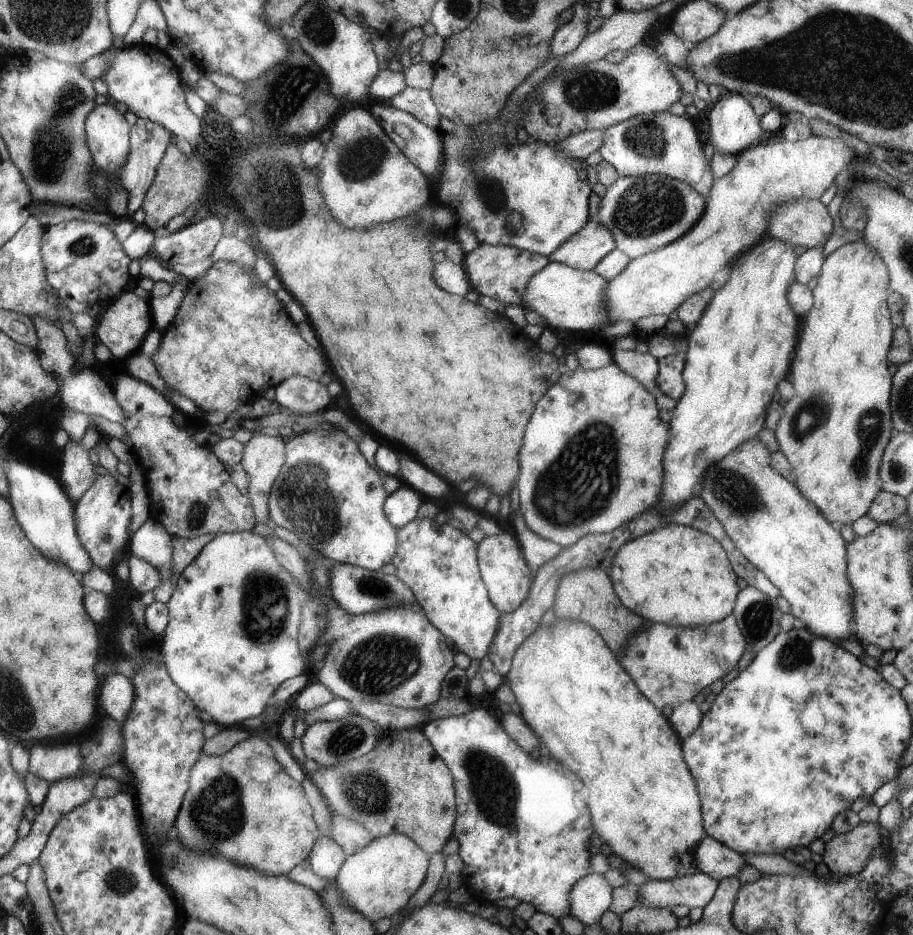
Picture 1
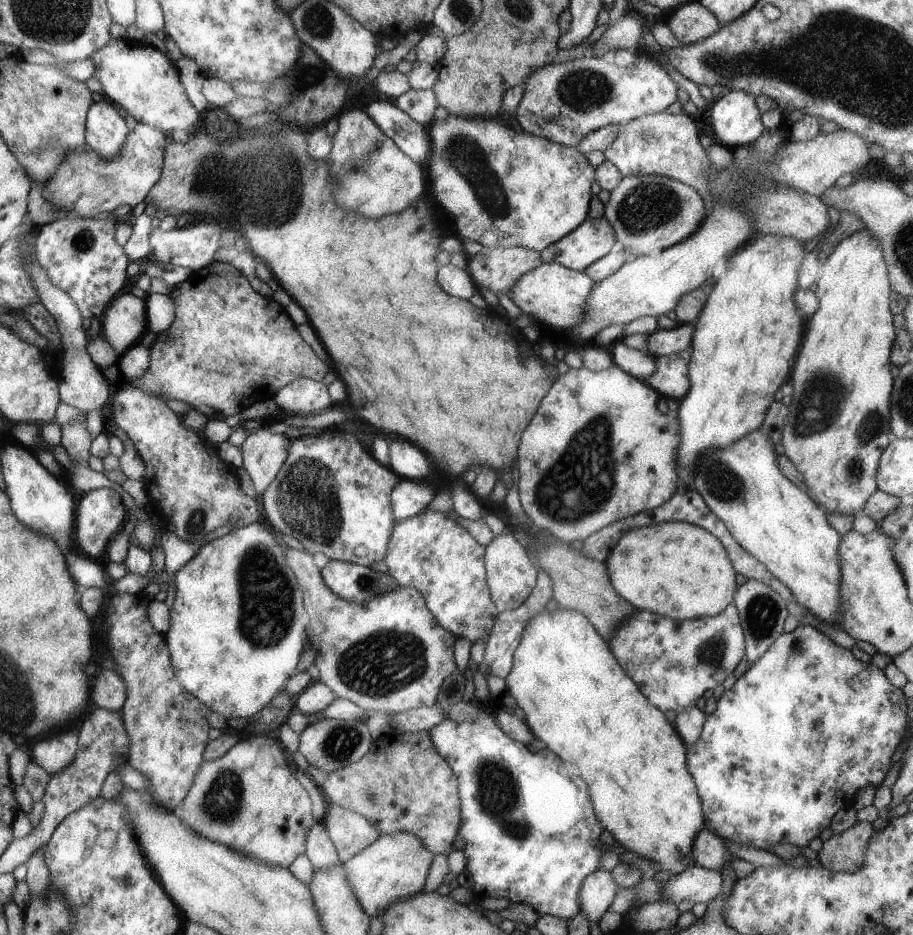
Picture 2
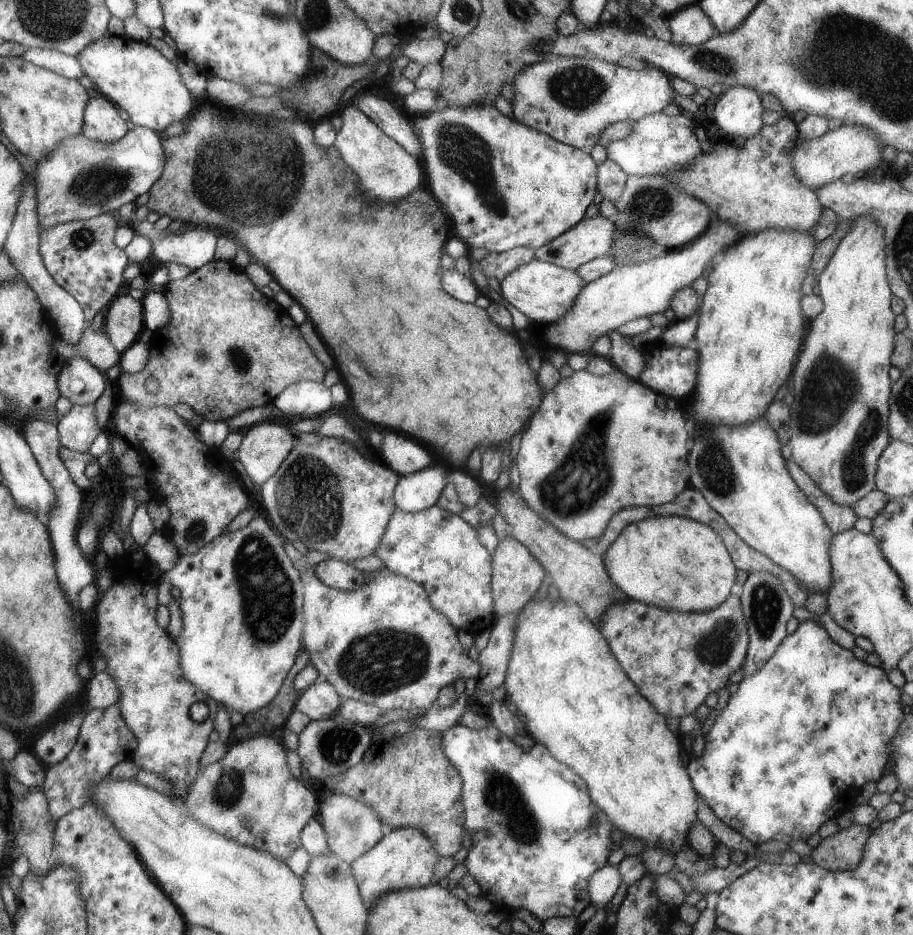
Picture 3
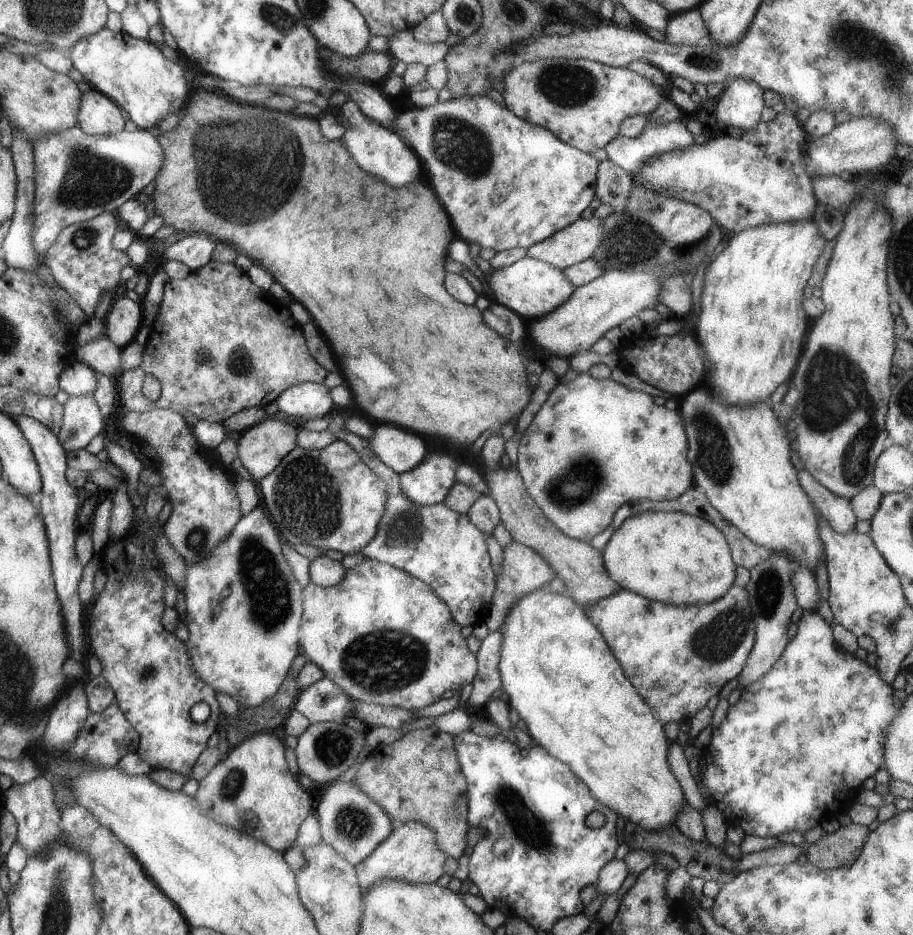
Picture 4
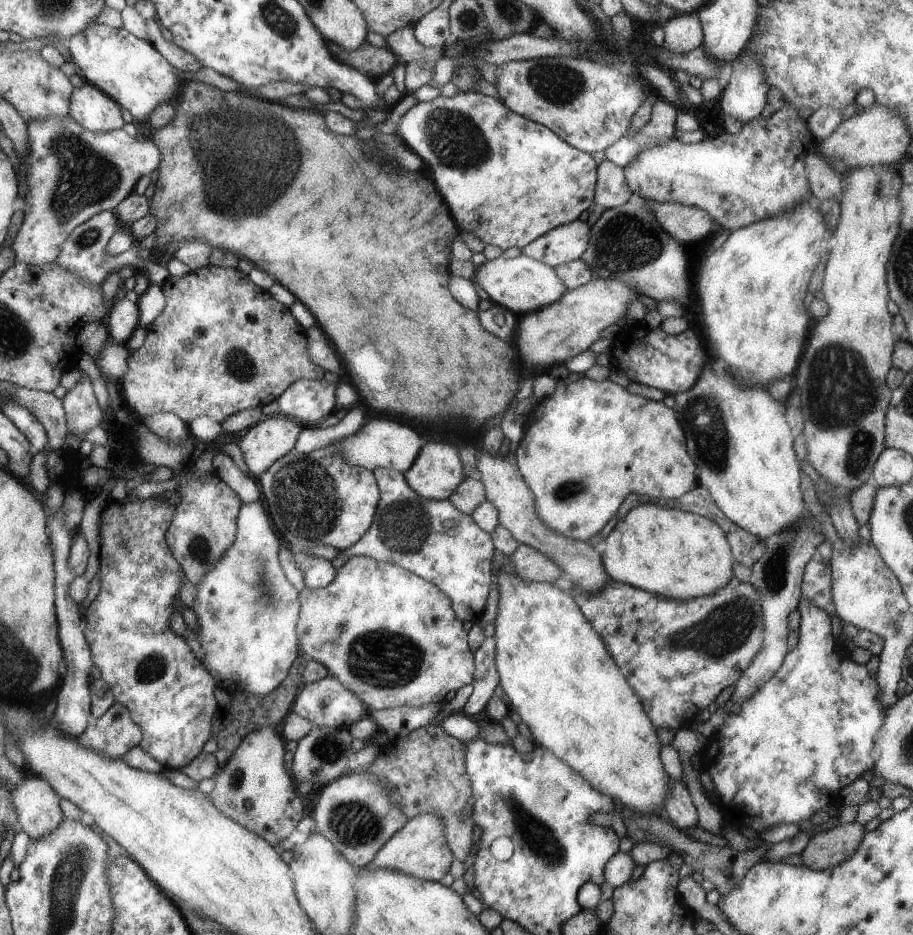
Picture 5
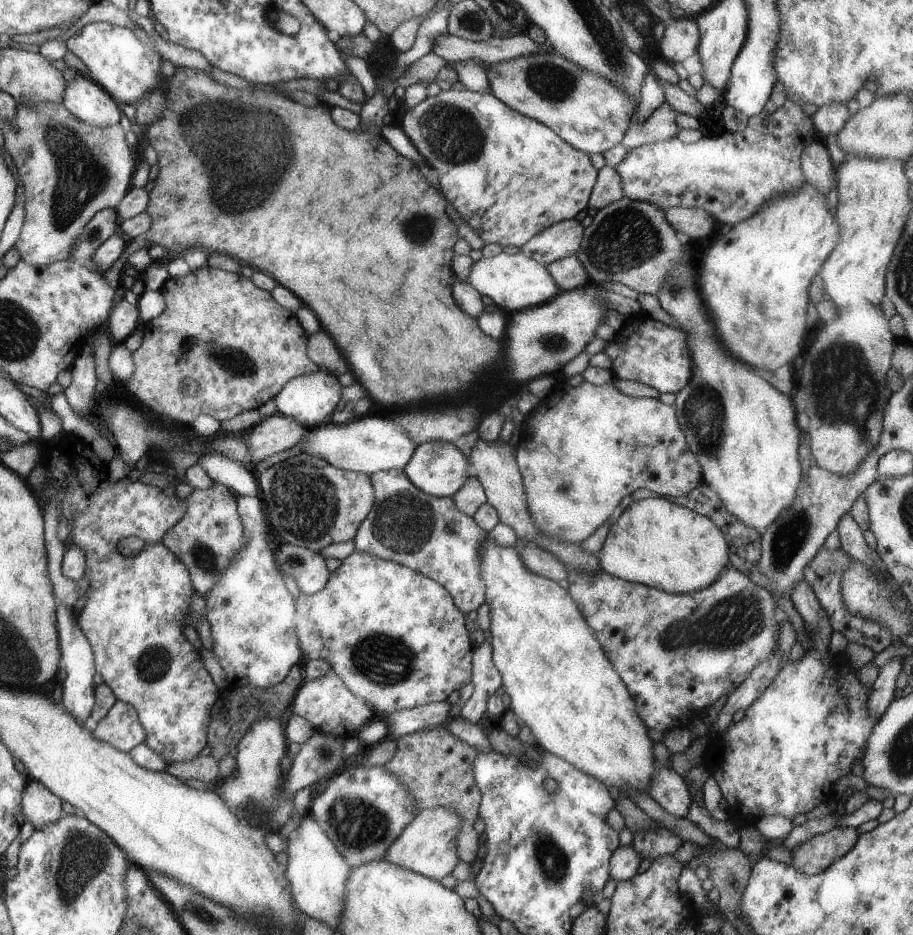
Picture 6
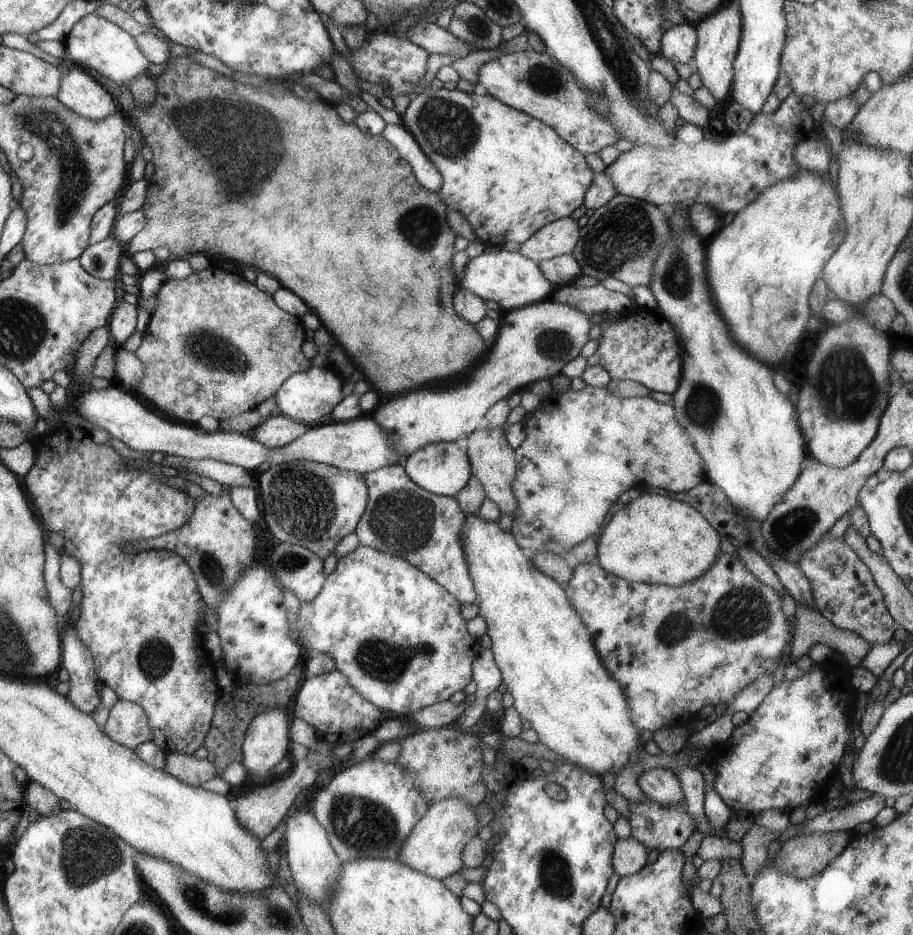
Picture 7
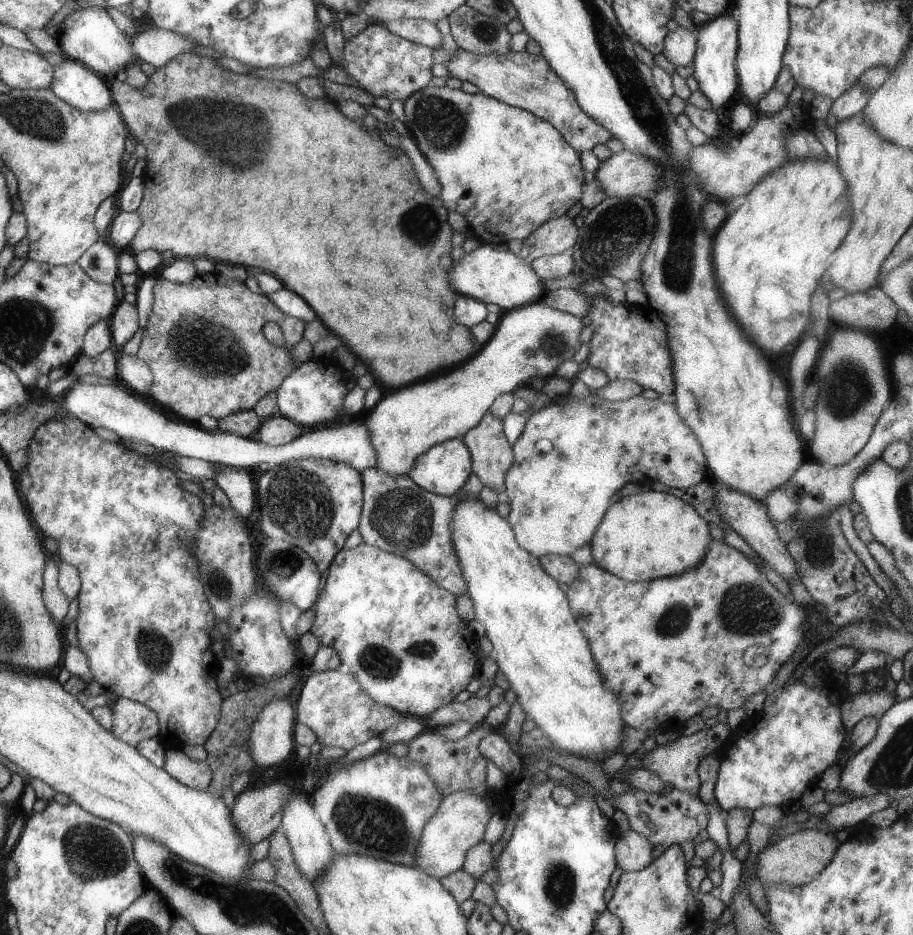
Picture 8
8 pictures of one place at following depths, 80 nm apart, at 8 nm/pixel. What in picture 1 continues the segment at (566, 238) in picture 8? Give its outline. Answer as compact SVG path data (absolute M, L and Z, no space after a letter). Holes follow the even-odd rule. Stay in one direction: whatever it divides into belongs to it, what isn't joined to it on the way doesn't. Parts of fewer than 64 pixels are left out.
M589 221L580 232L562 244L556 252L548 256L549 262L566 264L570 268L593 271L615 246L614 236L604 224Z

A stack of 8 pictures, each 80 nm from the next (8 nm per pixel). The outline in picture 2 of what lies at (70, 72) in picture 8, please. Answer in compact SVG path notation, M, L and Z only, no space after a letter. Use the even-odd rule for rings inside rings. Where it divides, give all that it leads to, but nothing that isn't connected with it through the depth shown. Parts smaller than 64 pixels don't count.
M103 97L102 102L97 101L88 110L86 130L86 143L100 158L106 158L106 162L119 156L131 134L118 108Z

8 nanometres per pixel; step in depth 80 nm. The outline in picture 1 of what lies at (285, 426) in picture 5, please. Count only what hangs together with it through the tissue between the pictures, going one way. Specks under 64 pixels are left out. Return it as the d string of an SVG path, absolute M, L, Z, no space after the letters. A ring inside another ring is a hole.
M256 433L245 445L241 464L250 480L247 496L260 523L273 525L269 507L271 492L284 460L287 460L287 452L280 436Z

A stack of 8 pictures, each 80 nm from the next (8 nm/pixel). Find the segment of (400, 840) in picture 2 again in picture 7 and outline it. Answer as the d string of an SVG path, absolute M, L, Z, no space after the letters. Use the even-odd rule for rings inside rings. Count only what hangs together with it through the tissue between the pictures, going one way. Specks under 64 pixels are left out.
M460 798L440 800L430 806L427 815L412 828L396 861L442 881L446 876L462 869L464 848L478 835L478 814L476 808L468 806Z

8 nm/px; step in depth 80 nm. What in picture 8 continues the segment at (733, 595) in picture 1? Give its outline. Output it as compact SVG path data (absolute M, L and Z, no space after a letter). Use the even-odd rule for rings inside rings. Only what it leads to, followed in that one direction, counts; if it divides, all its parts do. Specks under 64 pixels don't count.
M651 489L610 505L590 548L593 563L601 570L627 582L642 583L680 576L696 568L704 560L712 539L707 522L690 504L668 492Z

